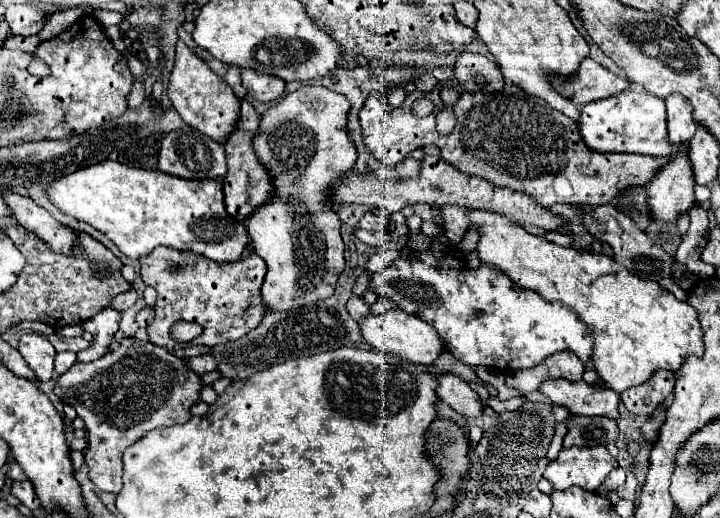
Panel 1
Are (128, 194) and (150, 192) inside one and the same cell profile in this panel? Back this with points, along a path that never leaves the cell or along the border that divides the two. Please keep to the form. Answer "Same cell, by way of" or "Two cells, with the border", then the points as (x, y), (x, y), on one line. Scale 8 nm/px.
Same cell, by way of (151, 194)

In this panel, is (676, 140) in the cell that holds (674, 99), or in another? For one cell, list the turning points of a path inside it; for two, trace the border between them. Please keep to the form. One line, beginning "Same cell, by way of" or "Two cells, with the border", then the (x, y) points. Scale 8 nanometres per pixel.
Same cell, by way of (679, 120)

